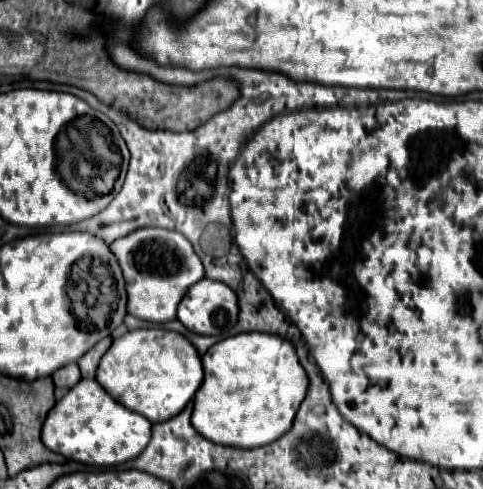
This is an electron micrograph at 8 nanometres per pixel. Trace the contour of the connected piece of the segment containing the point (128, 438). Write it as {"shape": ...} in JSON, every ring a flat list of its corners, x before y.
{"shape":[[80,380,48,412,42,426,42,442,68,460,90,466,114,466,142,454,150,442,150,428,152,422,118,404,96,380]]}

